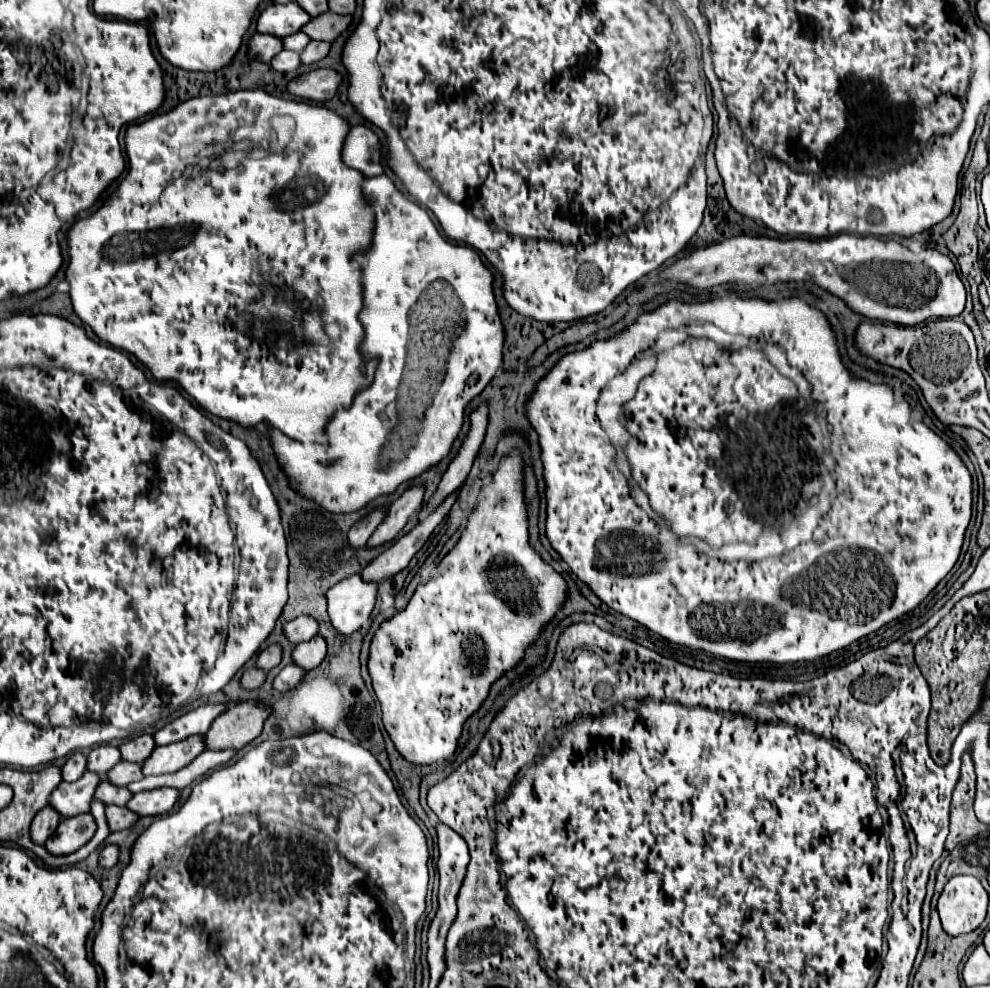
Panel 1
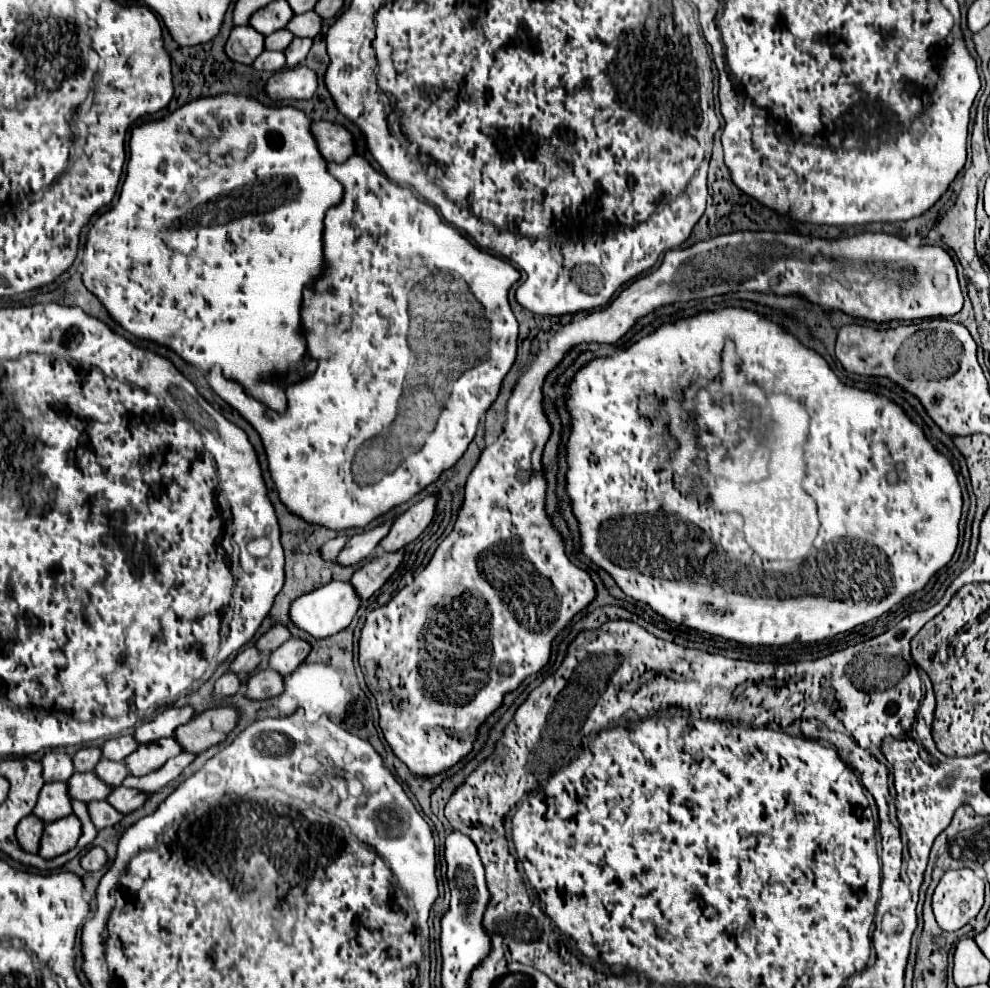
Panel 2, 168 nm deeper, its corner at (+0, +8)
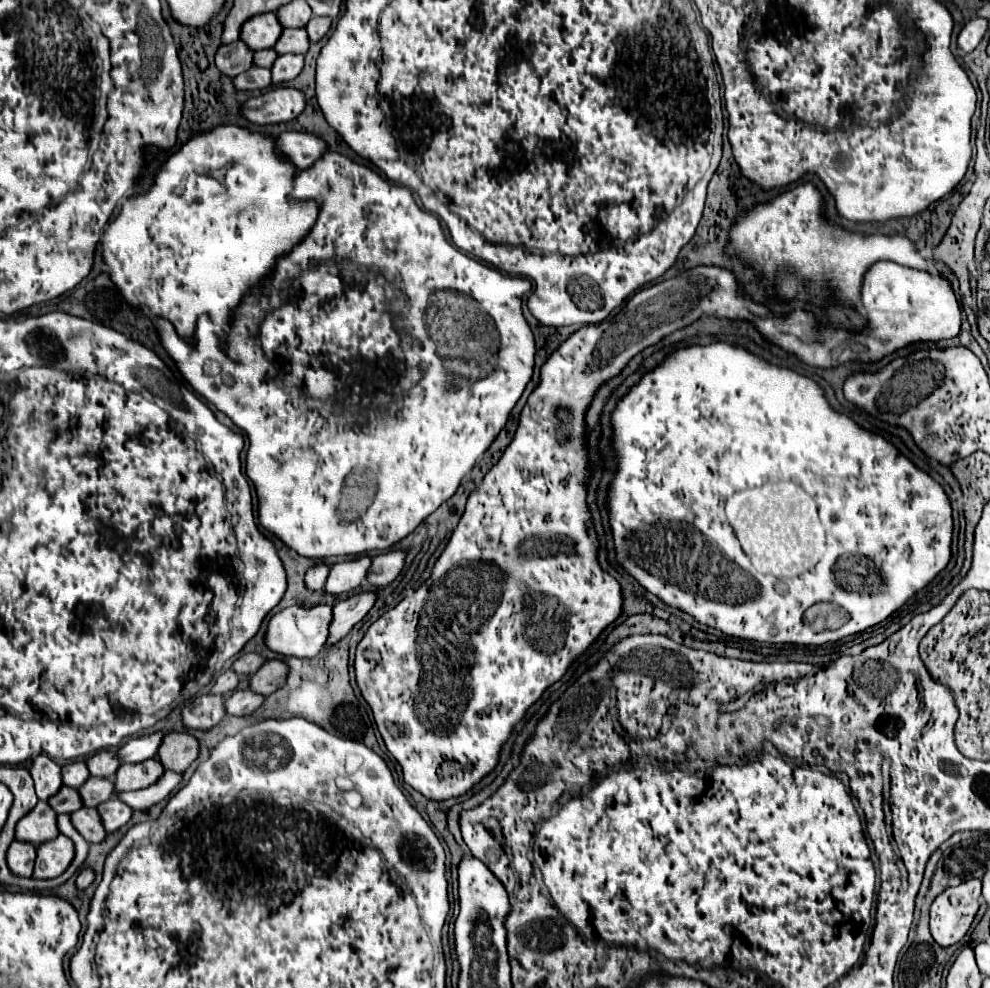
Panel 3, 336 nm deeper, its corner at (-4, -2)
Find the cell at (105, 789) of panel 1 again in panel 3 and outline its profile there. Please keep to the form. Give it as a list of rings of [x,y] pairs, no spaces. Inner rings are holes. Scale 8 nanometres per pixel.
[[[63,787],[57,795],[53,795],[51,799],[51,807],[57,813],[75,813],[77,809],[83,807],[83,799],[79,797],[79,791],[73,787]]]

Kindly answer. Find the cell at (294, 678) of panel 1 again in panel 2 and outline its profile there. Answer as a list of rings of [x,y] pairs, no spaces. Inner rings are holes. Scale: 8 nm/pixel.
[[[265,669],[265,671],[259,671],[253,677],[249,677],[245,697],[261,701],[261,699],[275,697],[281,691],[283,691],[283,677],[271,669]]]

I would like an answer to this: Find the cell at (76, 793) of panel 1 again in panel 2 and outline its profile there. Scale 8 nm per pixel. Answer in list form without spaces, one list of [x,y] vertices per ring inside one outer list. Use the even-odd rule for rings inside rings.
[[[45,783],[41,793],[39,793],[39,801],[33,809],[33,815],[39,817],[43,823],[53,823],[61,817],[71,815],[71,797],[67,793],[67,783]]]

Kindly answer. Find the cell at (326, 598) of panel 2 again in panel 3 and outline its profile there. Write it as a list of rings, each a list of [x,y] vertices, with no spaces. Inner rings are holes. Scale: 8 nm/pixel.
[[[293,605],[283,609],[281,613],[273,615],[269,621],[269,629],[265,635],[267,647],[281,653],[281,655],[293,655],[293,657],[315,657],[329,639],[329,627],[333,619],[333,607],[329,605],[315,605],[315,607],[301,607]]]

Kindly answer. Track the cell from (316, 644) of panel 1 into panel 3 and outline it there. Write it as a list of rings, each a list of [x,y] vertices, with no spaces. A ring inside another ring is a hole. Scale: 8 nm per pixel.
[[[269,659],[263,663],[263,667],[253,675],[251,689],[261,695],[271,695],[279,687],[285,685],[289,677],[289,665],[281,659]]]

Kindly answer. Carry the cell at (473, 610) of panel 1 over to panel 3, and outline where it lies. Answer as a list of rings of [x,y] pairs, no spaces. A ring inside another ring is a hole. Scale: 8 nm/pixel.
[[[877,261],[873,263],[865,277],[863,277],[863,287],[861,287],[861,298],[859,304],[859,311],[867,317],[867,325],[863,327],[863,331],[847,331],[845,327],[829,327],[829,331],[821,331],[819,329],[819,323],[815,319],[815,315],[811,311],[805,311],[805,309],[795,309],[787,315],[773,315],[771,317],[771,311],[767,305],[755,301],[751,295],[745,295],[741,291],[741,285],[735,277],[733,271],[729,269],[723,269],[723,267],[717,267],[717,265],[697,265],[693,269],[687,269],[683,273],[679,273],[677,277],[671,277],[667,281],[659,281],[647,289],[641,289],[637,291],[627,303],[625,307],[609,317],[607,321],[603,323],[597,323],[597,325],[585,325],[581,327],[579,331],[575,331],[567,341],[563,341],[559,345],[559,349],[543,363],[541,367],[541,375],[539,375],[539,385],[533,389],[533,393],[529,395],[521,415],[519,415],[519,425],[517,425],[517,431],[513,435],[513,441],[507,445],[507,449],[503,451],[501,459],[487,471],[487,475],[483,477],[483,481],[479,483],[479,491],[477,493],[471,493],[469,495],[469,501],[467,501],[467,507],[465,507],[465,513],[459,521],[459,525],[455,527],[445,551],[441,553],[441,557],[437,559],[435,567],[433,567],[433,573],[431,577],[407,599],[403,599],[397,607],[389,609],[385,615],[381,615],[365,633],[365,637],[361,639],[361,643],[357,645],[357,655],[355,655],[355,675],[357,675],[357,685],[361,689],[361,695],[363,699],[371,705],[373,709],[373,717],[375,717],[375,723],[379,727],[379,733],[389,749],[389,753],[397,759],[397,763],[401,765],[403,769],[403,779],[405,783],[409,783],[413,789],[417,789],[419,793],[423,793],[427,799],[435,799],[435,801],[443,801],[443,799],[451,799],[451,797],[459,797],[463,793],[467,793],[477,781],[481,781],[481,777],[485,777],[489,771],[493,771],[493,767],[497,765],[497,759],[499,759],[499,749],[501,745],[507,741],[507,737],[511,735],[511,729],[513,725],[523,717],[523,713],[527,711],[527,707],[531,703],[535,703],[541,693],[553,685],[555,681],[559,681],[565,673],[565,669],[571,665],[571,661],[575,657],[579,657],[595,639],[597,635],[609,625],[613,623],[619,613],[621,613],[621,587],[619,583],[603,573],[599,569],[599,563],[597,563],[597,539],[593,535],[589,535],[589,529],[591,529],[591,517],[589,517],[589,511],[587,511],[587,505],[585,505],[585,485],[589,481],[589,473],[585,471],[585,439],[583,439],[583,417],[585,417],[585,411],[591,403],[591,397],[595,393],[595,389],[607,381],[609,377],[617,375],[625,365],[627,361],[637,355],[639,351],[643,351],[645,347],[657,343],[661,337],[697,321],[697,315],[703,315],[703,309],[709,309],[709,315],[715,315],[715,317],[729,317],[729,319],[749,319],[771,343],[777,343],[781,345],[783,349],[795,353],[801,361],[805,361],[807,365],[813,365],[813,367],[835,367],[835,365],[841,365],[845,363],[847,359],[861,359],[861,361],[877,361],[909,343],[915,343],[915,341],[941,341],[941,339],[949,339],[949,337],[955,337],[959,333],[959,327],[961,327],[961,307],[959,307],[959,301],[953,293],[953,287],[951,287],[951,281],[937,273],[937,275],[931,275],[927,271],[917,271],[917,269],[911,269],[911,267],[905,267],[905,265],[897,265],[893,261]],[[857,347],[863,347],[861,353],[857,353]],[[417,639],[417,643],[415,643]],[[417,655],[419,659],[417,659]],[[419,663],[421,663],[421,691],[423,691],[423,697],[425,699],[415,699],[415,691],[419,691]]]

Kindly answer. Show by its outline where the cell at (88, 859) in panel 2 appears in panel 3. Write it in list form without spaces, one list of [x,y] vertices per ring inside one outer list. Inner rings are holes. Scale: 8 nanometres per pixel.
[[[91,867],[81,869],[81,871],[79,871],[79,875],[77,875],[77,879],[75,879],[75,883],[77,883],[77,887],[79,887],[79,889],[89,887],[93,881],[95,881],[95,871],[93,871]]]

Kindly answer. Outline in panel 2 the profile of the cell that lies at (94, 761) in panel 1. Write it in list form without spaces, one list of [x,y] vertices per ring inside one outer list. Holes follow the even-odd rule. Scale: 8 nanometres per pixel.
[[[83,747],[83,749],[79,749],[79,751],[73,755],[75,771],[79,771],[79,773],[93,771],[99,759],[101,759],[101,749],[97,749],[97,747]]]

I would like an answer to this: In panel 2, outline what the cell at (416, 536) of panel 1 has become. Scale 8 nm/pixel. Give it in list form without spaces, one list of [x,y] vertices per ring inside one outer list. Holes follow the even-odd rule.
[[[403,549],[395,551],[395,553],[383,553],[379,557],[375,557],[373,561],[369,561],[367,565],[363,565],[361,569],[357,569],[351,577],[351,585],[359,593],[359,599],[365,601],[375,591],[379,591],[383,587],[383,583],[395,573],[401,559],[403,559]]]

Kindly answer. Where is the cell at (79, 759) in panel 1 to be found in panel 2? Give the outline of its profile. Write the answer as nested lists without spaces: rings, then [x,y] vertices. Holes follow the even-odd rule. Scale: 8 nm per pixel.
[[[49,751],[49,753],[45,753],[43,759],[41,759],[41,767],[43,767],[45,783],[67,781],[71,777],[71,773],[75,771],[71,755],[67,755],[63,751]]]

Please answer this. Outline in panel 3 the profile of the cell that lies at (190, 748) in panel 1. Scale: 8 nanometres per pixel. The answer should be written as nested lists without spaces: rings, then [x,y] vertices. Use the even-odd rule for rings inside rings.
[[[157,757],[139,761],[139,763],[123,763],[117,771],[115,779],[115,791],[135,791],[135,789],[145,789],[161,779],[165,773],[165,767]]]

